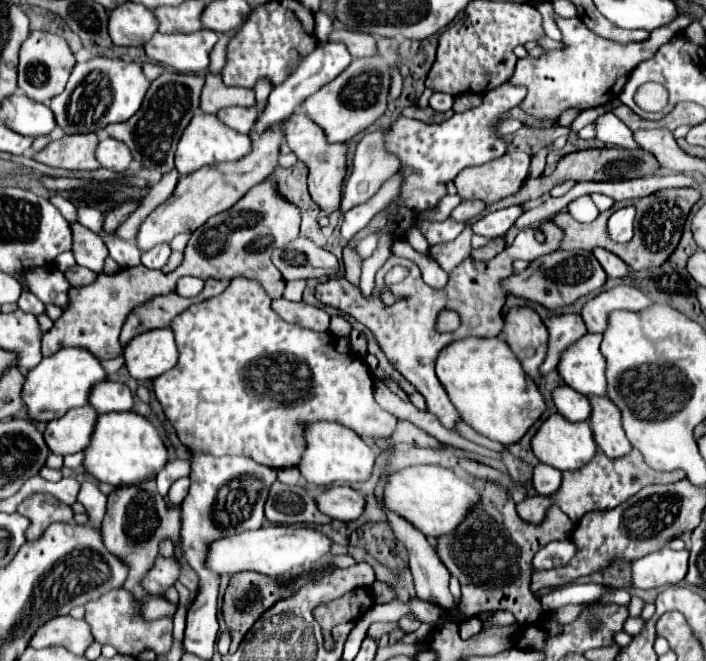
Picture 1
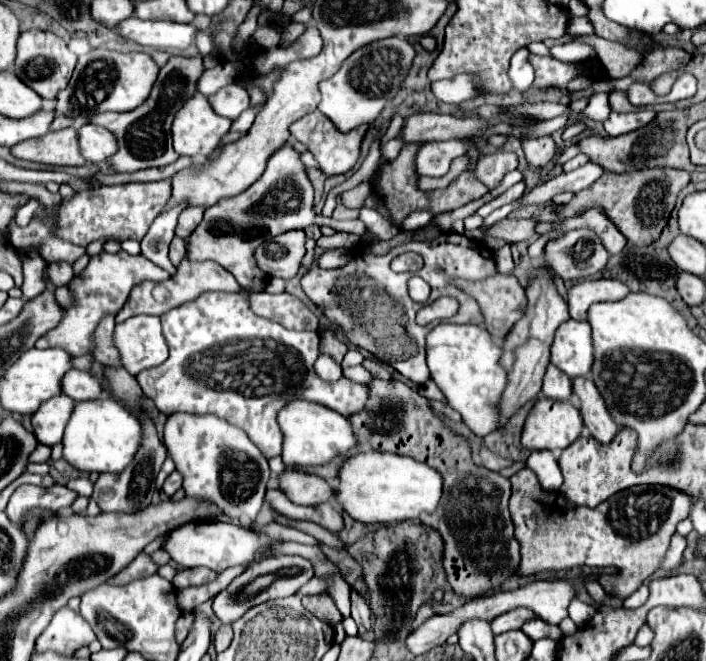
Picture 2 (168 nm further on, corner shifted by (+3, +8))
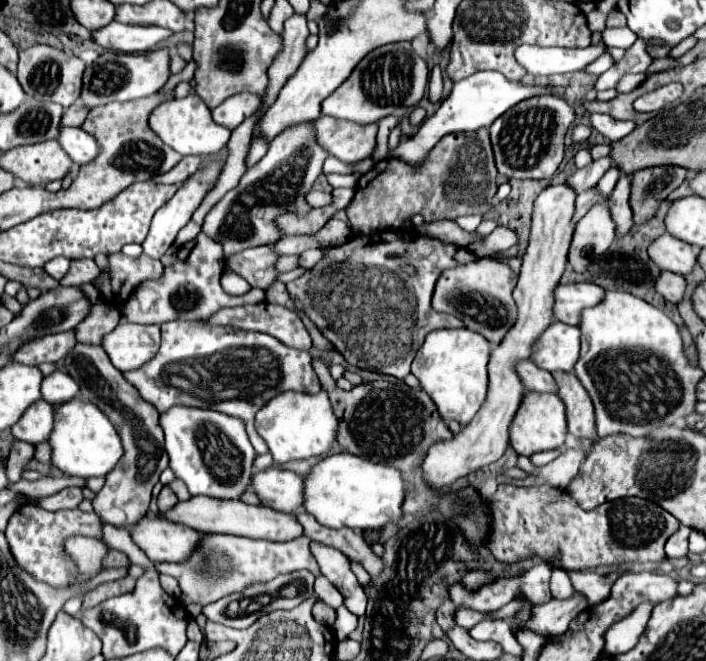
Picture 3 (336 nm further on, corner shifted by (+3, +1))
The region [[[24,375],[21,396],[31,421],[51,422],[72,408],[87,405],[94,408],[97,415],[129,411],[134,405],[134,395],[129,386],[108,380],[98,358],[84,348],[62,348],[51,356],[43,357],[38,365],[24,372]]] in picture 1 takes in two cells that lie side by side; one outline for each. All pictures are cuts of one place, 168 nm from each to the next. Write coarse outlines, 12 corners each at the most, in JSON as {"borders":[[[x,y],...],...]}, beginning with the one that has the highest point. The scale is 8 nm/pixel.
{"borders":[[[66,347],[24,372],[31,421],[88,405],[108,379],[84,348]],[[101,380],[88,405],[97,415],[132,410],[134,395],[120,382]]]}

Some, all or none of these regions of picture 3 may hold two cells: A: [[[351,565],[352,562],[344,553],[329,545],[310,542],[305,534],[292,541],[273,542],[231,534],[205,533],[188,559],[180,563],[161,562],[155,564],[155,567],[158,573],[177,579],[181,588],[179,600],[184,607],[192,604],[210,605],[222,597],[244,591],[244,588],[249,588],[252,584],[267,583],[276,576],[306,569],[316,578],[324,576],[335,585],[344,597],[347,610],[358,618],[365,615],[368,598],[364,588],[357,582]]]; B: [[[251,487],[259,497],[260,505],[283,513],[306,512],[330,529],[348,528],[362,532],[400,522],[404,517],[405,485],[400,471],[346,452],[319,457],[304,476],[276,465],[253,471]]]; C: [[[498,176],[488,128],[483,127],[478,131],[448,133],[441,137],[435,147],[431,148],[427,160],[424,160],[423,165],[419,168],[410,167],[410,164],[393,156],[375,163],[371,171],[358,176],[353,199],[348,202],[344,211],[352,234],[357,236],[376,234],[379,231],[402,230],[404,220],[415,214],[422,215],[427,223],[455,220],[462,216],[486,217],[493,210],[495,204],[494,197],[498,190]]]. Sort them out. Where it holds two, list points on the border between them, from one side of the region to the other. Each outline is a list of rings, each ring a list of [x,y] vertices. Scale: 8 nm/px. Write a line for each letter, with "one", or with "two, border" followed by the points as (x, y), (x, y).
A: two, border (310, 542), (308, 548), (322, 575)
B: two, border (302, 476), (302, 505), (304, 511)
C: one

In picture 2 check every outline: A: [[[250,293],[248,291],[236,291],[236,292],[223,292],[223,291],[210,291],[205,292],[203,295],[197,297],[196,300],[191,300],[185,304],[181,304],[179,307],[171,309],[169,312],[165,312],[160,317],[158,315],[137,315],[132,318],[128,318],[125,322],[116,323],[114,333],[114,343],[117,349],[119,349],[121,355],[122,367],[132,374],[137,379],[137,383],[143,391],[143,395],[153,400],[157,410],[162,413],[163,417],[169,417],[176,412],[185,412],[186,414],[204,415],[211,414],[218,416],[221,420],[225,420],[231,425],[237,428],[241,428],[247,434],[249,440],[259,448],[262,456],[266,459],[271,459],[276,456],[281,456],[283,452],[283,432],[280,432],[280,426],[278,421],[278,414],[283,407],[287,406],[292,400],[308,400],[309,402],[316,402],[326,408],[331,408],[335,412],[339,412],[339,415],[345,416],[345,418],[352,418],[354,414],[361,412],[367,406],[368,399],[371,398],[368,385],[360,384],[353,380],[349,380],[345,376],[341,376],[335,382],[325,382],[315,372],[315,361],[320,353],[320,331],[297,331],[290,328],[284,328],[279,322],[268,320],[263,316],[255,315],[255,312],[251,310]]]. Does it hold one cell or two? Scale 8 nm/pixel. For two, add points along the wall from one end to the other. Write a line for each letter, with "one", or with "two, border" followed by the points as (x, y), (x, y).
A: two, border (160, 317), (162, 335), (168, 347), (168, 355), (158, 365), (143, 369), (135, 376)

